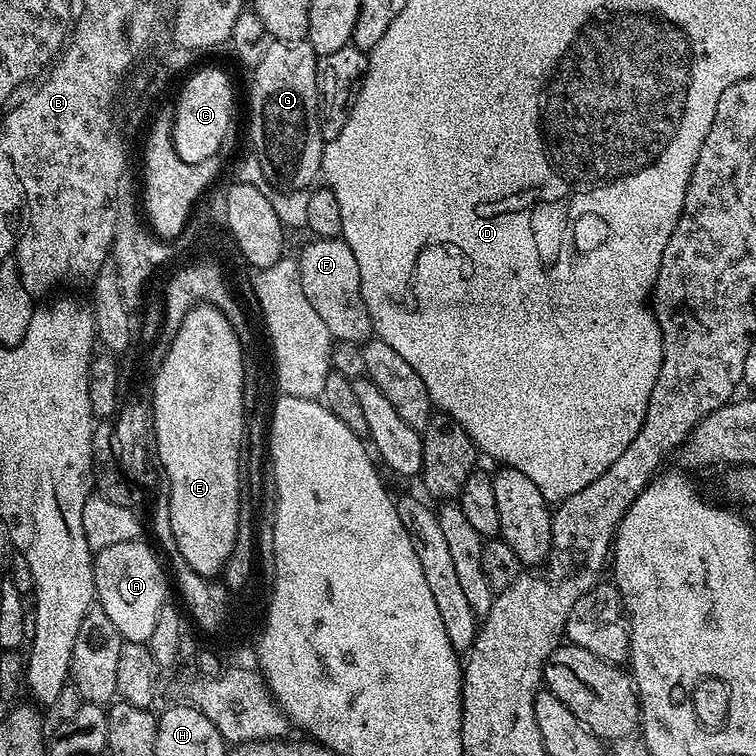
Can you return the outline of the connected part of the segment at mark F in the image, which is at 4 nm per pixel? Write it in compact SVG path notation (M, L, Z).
M343 238L309 239L309 244L298 253L303 293L316 313L326 322L333 341L345 340L359 345L373 335L370 314L360 293L360 275L354 250Z

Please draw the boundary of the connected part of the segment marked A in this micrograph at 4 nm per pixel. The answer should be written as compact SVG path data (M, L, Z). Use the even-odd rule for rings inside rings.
M137 538L118 542L118 546L106 546L95 553L92 561L98 606L114 622L121 641L129 644L147 644L150 634L154 634L154 618L169 599L168 588L170 592L169 577L164 577L165 566L152 553L153 545L142 541Z

